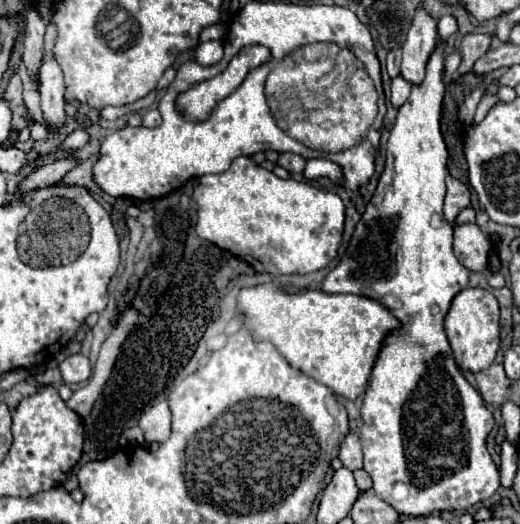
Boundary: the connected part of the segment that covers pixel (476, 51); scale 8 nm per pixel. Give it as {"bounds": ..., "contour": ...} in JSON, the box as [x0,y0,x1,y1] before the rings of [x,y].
{"bounds":[457,33,491,73],"contour":[[[467,33],[467,35],[461,39],[461,45],[459,45],[459,49],[457,49],[457,51],[461,53],[459,73],[471,73],[471,71],[473,71],[473,63],[487,53],[489,45],[491,45],[491,37],[489,37],[489,35]]]}

